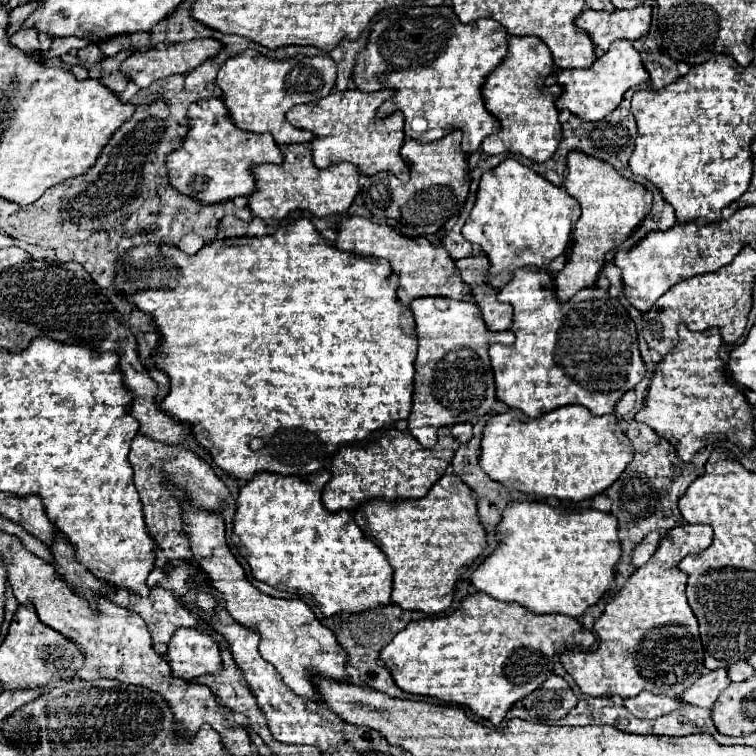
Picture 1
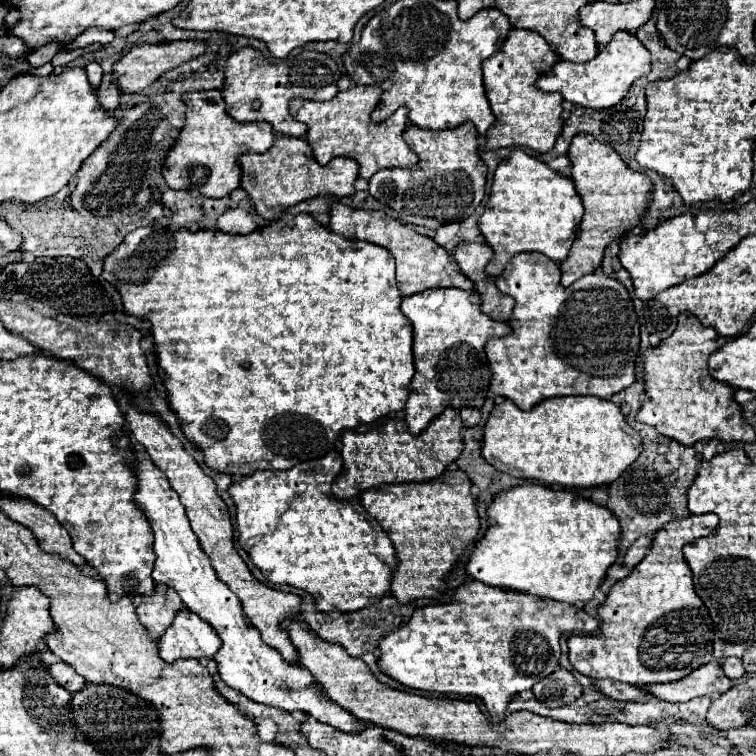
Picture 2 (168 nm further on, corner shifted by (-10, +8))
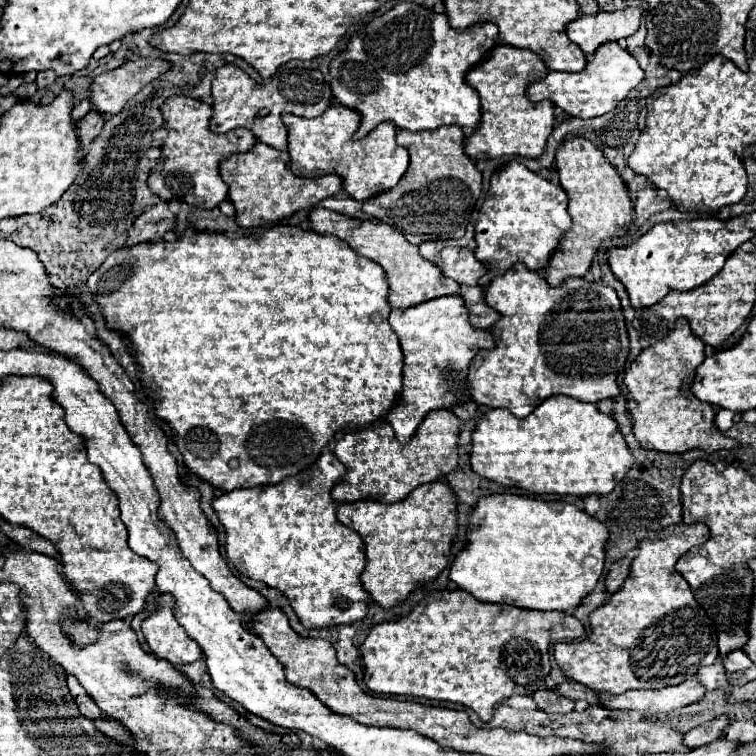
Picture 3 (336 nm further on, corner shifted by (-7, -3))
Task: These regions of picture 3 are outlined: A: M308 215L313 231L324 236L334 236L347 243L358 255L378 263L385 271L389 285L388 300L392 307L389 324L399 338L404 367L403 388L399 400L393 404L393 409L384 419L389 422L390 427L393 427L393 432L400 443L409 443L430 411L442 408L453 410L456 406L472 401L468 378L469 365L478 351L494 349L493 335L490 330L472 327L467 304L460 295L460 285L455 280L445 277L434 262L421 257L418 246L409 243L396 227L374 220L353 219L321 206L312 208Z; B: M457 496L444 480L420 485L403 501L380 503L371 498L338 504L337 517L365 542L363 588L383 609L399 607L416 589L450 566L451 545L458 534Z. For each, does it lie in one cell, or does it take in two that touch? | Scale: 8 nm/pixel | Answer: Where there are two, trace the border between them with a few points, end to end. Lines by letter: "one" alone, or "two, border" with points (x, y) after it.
A: two, border (459, 294), (437, 296), (405, 308), (392, 308)
B: one

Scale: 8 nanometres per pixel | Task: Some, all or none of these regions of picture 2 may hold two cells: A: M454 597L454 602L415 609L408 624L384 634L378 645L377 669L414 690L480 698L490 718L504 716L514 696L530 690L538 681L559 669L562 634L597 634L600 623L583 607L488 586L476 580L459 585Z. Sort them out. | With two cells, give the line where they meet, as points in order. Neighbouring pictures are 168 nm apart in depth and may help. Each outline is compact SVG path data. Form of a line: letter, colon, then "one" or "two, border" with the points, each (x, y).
A: one

